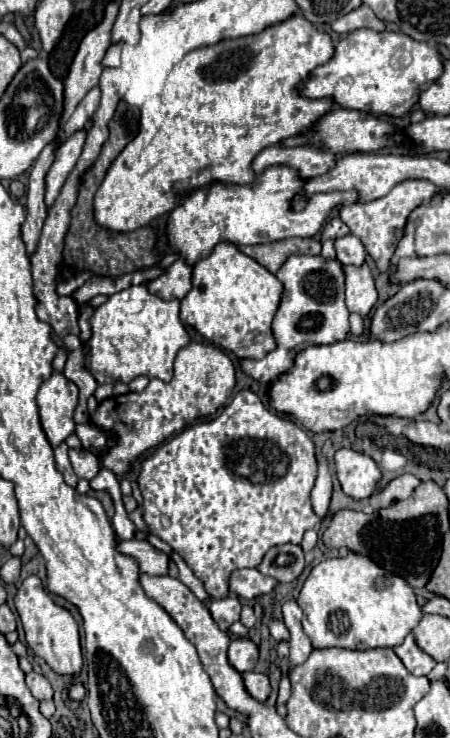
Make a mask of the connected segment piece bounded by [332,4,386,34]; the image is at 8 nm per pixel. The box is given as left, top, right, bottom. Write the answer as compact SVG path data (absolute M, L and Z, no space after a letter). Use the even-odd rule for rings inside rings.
M366 4L352 10L350 14L338 18L336 22L332 22L332 30L338 32L338 34L346 34L346 32L352 32L352 30L358 30L358 28L370 28L370 30L376 30L376 32L386 30L384 22L380 18L376 18L372 8L366 6Z

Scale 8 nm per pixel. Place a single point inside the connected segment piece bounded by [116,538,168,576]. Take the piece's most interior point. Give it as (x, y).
(150, 561)

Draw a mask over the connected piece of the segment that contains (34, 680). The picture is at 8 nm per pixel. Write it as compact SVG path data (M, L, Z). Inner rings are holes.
M30 672L26 676L26 686L30 688L30 692L32 692L32 696L36 700L52 700L52 694L54 694L52 686L50 686L50 682L42 674Z

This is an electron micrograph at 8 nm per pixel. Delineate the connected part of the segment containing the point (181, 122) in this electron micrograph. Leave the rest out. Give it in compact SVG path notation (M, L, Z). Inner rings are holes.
M294 14L290 16L288 20L284 22L278 22L274 26L268 26L266 30L262 30L260 34L254 34L254 36L244 36L244 38L238 38L238 40L224 40L224 42L218 42L214 46L204 46L204 48L198 48L198 50L192 50L188 52L174 68L172 72L168 72L168 80L166 80L166 86L164 86L164 94L162 88L162 96L146 96L140 86L136 82L130 80L130 74L126 70L122 70L126 74L126 94L124 94L123 101L126 101L129 106L138 106L141 112L140 116L140 128L136 138L132 142L128 142L128 146L116 156L116 160L112 162L112 166L108 168L100 188L96 190L96 196L94 196L94 218L96 218L96 224L98 226L104 226L108 230L116 230L116 232L132 232L132 230L138 230L146 224L150 224L154 218L170 212L174 208L174 202L178 198L178 194L182 190L190 190L190 188L196 188L196 186L206 186L206 184L212 184L212 182L224 182L224 184L248 184L254 180L254 172L250 168L254 156L268 148L268 146L274 146L278 144L280 140L284 138L290 138L290 136L296 136L296 134L304 134L310 130L310 126L320 118L324 116L330 108L332 108L332 100L308 100L308 98L300 98L296 94L296 84L300 80L304 80L316 66L328 62L334 54L334 44L330 40L330 36L326 32L318 32L308 20L304 20L304 16L300 14Z

